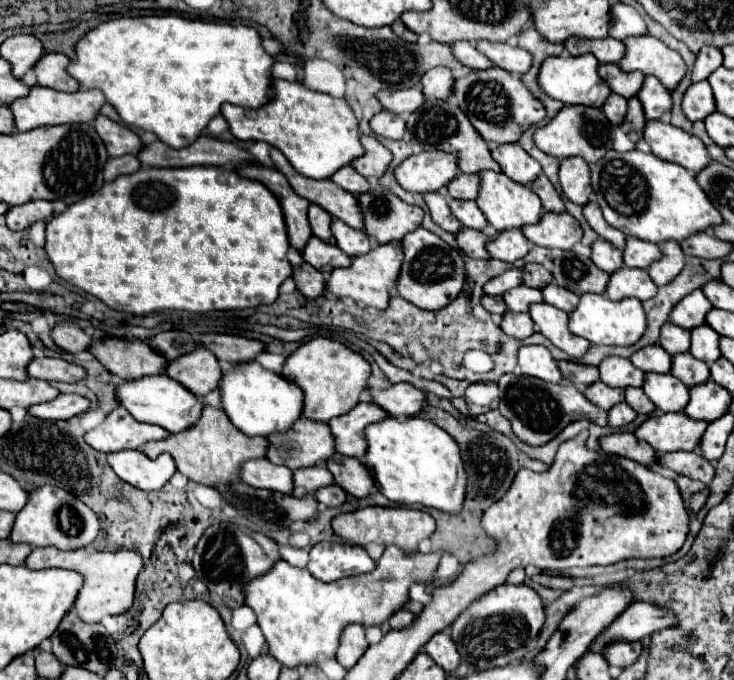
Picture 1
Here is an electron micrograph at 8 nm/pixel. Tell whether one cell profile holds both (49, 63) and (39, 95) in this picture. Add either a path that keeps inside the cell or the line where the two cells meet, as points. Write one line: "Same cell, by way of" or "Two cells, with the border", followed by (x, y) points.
Two cells, with the border (38, 85), (47, 86), (48, 88), (54, 88), (54, 90), (69, 93), (81, 89)

